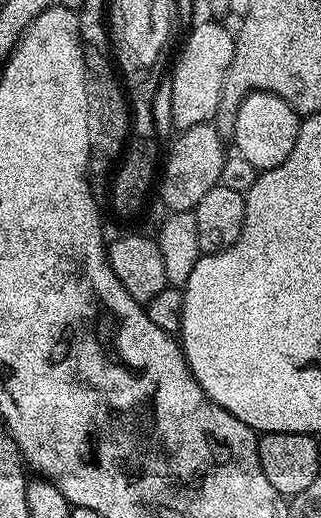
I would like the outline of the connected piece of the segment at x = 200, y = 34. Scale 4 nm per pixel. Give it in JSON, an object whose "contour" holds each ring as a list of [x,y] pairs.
{"contour":[[[198,23],[190,28],[192,31],[183,43],[183,52],[171,75],[171,119],[179,129],[214,120],[219,111],[227,66],[233,61],[235,35],[219,23]]]}

